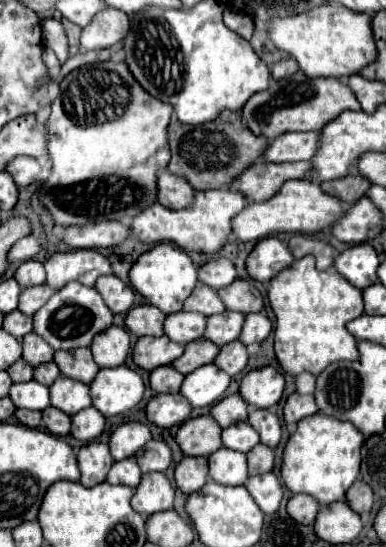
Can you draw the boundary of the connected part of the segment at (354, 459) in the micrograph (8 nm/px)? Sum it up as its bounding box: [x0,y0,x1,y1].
[281,413,363,505]

